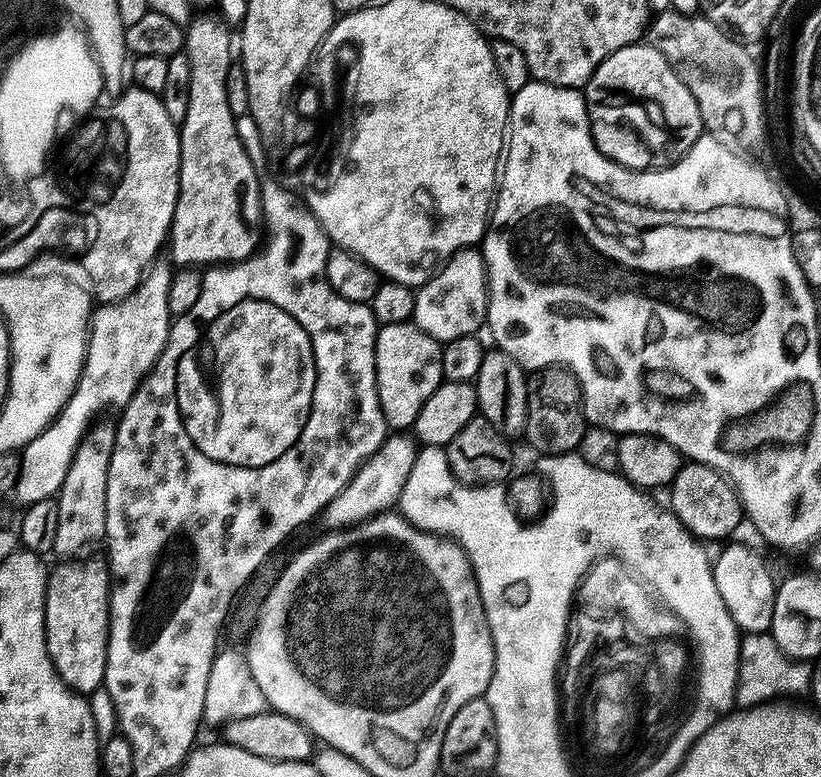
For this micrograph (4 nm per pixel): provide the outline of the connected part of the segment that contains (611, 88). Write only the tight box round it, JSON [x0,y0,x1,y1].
[582,42,704,158]

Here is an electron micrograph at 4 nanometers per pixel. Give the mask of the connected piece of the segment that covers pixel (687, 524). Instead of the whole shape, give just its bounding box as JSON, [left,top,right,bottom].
[670,463,746,541]

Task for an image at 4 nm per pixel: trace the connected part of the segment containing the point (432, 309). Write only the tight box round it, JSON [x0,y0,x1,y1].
[414,247,488,342]

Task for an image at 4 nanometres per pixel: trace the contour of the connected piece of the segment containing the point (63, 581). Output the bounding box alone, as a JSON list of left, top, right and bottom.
[45,560,110,694]

